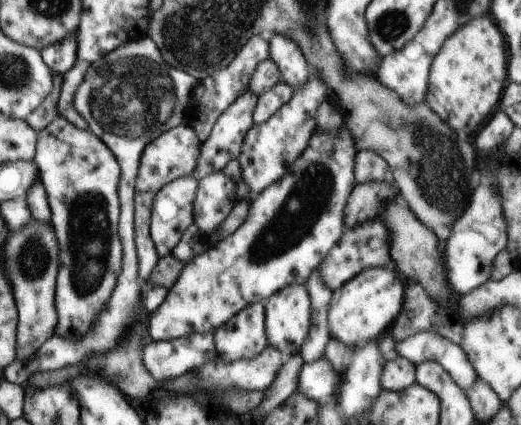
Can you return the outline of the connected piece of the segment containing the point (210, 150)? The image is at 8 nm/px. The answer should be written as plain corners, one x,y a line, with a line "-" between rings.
245,90
233,104
229,104
229,109
225,110
217,122
213,126
211,135
201,144
201,154
197,160
197,166
193,170
192,176
197,178
197,181
202,180
205,176
213,174
214,171
223,171
223,168
236,160
241,154
241,146
245,139
245,134
249,133
251,126
254,126
253,112
257,105
257,96
250,90

